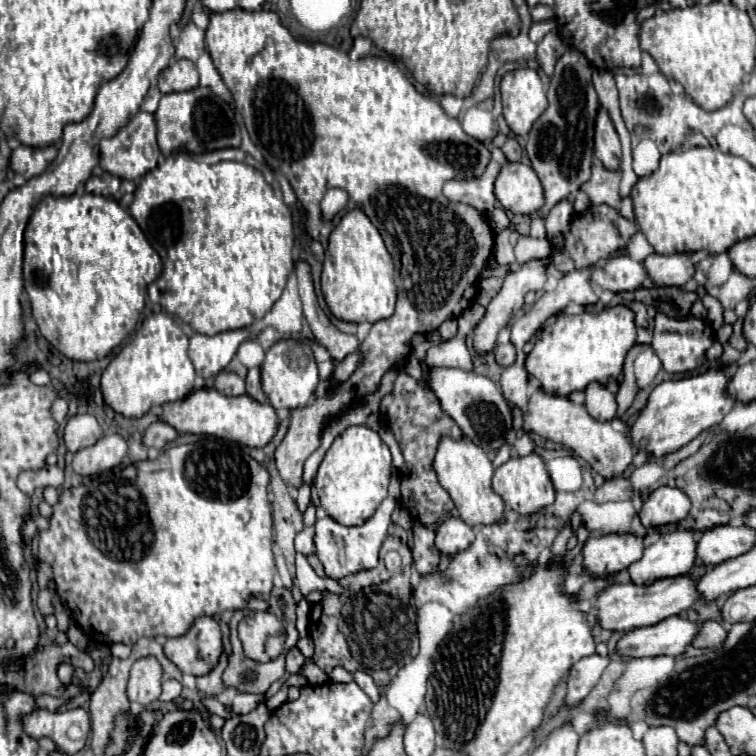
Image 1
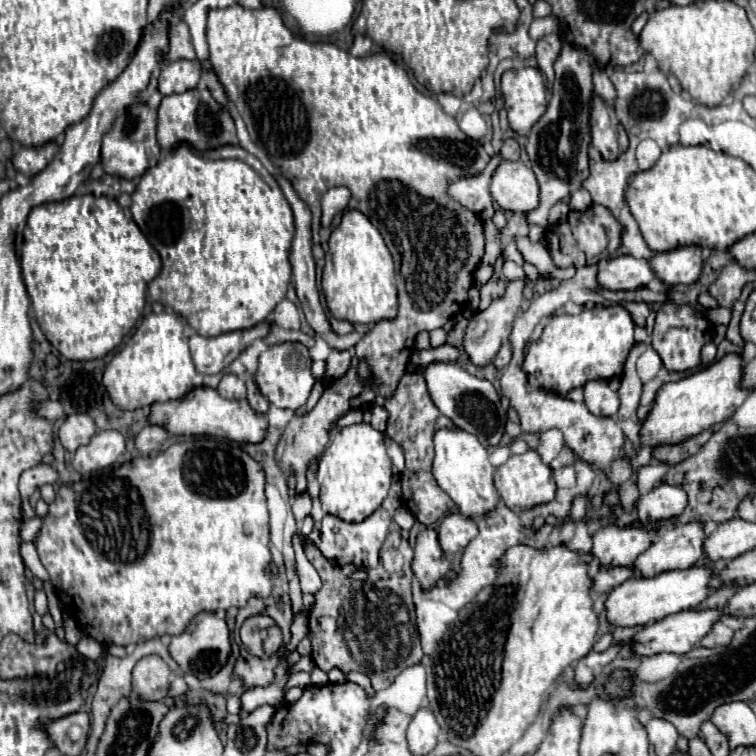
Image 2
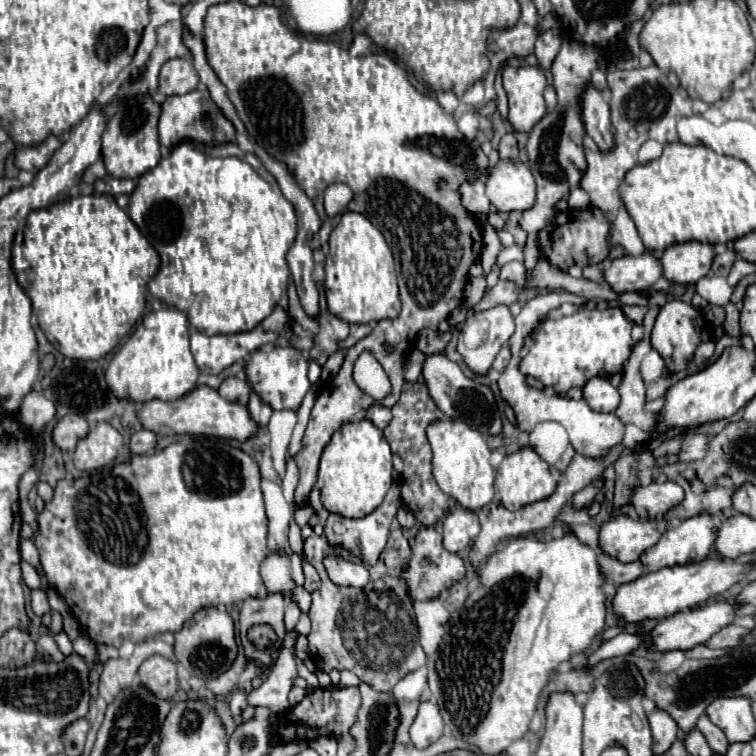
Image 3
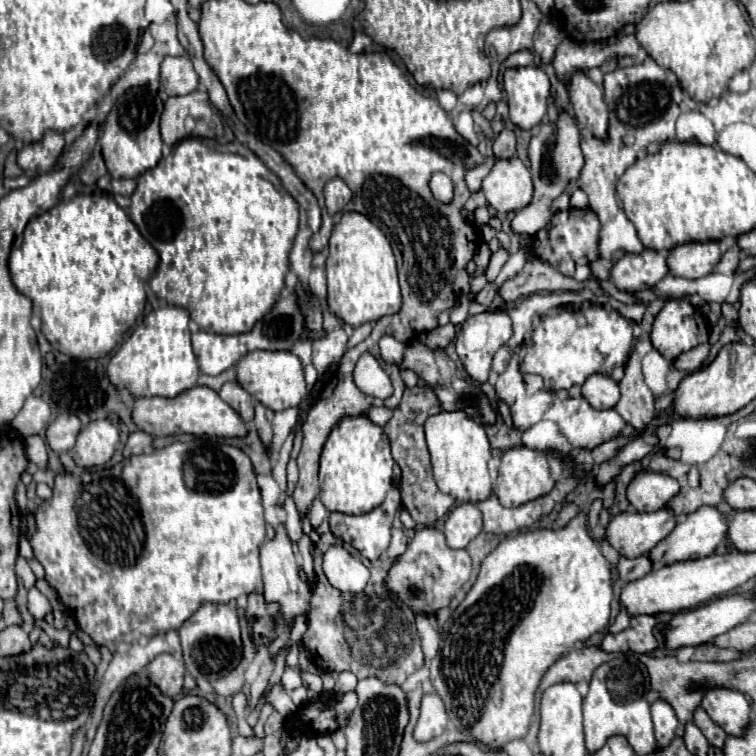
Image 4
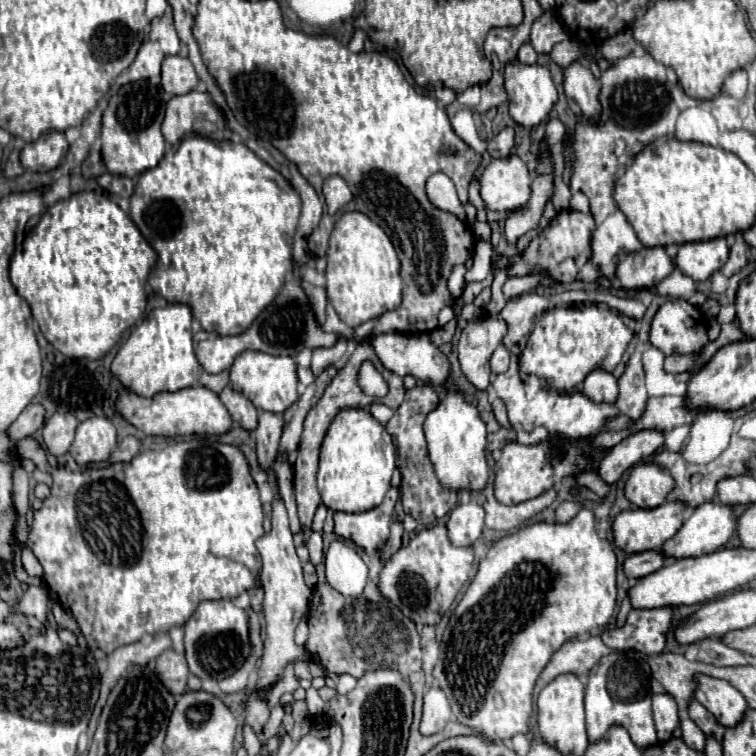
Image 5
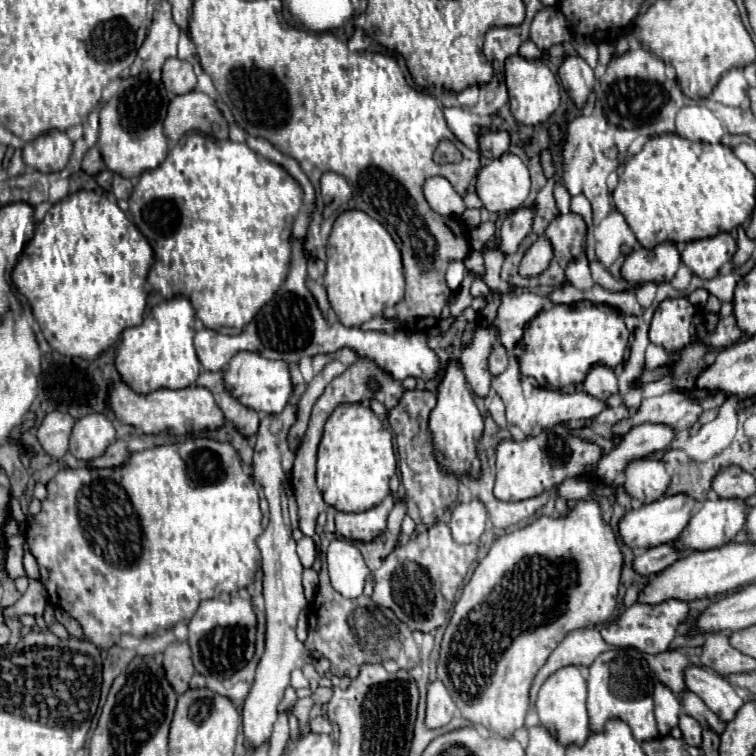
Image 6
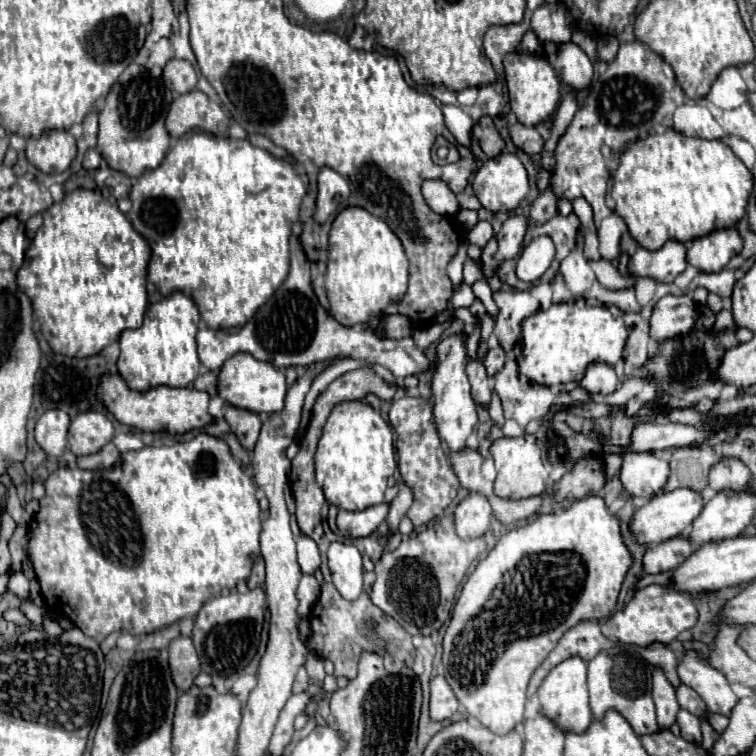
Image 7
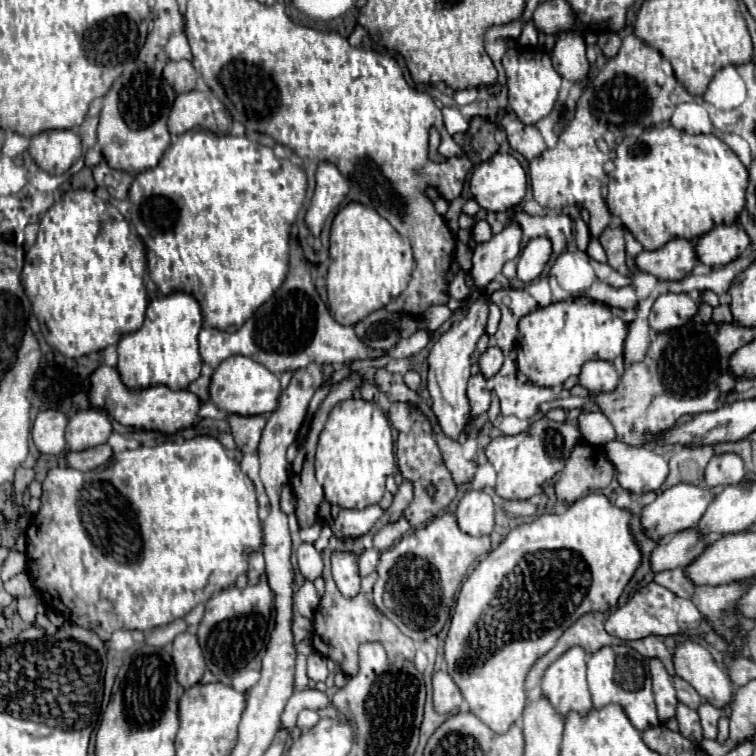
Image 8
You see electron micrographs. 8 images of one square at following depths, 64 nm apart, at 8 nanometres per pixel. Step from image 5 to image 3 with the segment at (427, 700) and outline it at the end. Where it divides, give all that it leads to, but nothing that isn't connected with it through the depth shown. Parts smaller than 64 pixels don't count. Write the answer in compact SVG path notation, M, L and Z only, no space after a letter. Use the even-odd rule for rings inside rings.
M422 702L416 714L416 720L410 728L410 740L416 748L428 748L442 736L442 716L434 702Z

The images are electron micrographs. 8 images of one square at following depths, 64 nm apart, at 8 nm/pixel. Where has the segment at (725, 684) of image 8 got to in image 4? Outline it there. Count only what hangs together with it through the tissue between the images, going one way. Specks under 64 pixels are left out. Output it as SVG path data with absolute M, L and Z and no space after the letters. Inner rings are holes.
M708 690L702 708L728 736L744 736L752 718L748 698L734 690Z

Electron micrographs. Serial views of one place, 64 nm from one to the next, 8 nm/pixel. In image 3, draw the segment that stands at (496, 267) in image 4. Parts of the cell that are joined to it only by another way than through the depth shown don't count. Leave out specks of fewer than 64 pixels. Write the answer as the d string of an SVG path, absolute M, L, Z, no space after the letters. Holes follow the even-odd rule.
M513 244L512 246L502 248L500 253L498 254L496 265L503 266L504 264L514 260L520 260L524 262L524 253L523 248L518 246L517 244Z

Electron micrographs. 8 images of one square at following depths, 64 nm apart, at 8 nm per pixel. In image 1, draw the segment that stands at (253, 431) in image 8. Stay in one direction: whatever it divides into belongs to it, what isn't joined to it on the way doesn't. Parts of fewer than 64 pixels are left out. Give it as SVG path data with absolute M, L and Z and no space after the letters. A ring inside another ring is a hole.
M220 372L214 378L214 388L220 394L226 394L226 396L242 396L242 394L246 394L244 380L234 372Z

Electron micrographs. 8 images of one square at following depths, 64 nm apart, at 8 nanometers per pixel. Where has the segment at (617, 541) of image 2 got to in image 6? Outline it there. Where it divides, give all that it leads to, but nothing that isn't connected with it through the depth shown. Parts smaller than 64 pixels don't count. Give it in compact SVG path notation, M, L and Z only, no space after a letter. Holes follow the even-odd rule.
M676 494L676 496L664 496L664 498L660 498L652 504L640 506L638 510L630 510L618 522L620 538L632 550L634 548L652 548L652 546L668 544L682 534L682 530L686 528L688 520L690 520L692 508L694 508L694 500L688 494Z

